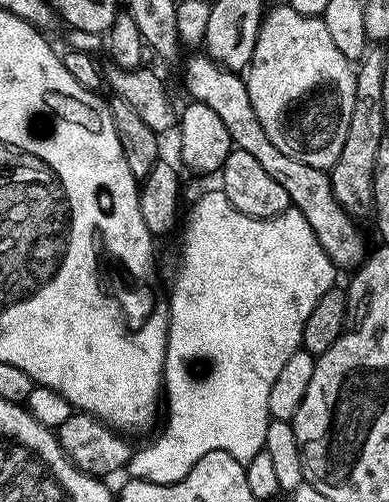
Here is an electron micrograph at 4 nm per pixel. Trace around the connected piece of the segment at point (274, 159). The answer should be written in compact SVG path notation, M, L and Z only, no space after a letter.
M200 55L200 57L191 57L187 61L187 66L183 69L183 85L187 88L188 98L191 101L200 101L205 103L205 107L217 111L221 123L231 136L231 144L234 148L241 151L249 151L261 167L265 167L271 178L279 186L285 187L289 195L292 206L301 215L305 215L305 223L313 227L313 235L317 235L317 243L329 255L329 259L340 270L354 271L367 260L369 248L367 241L359 234L356 218L350 213L346 213L337 203L337 199L331 190L330 176L324 170L317 167L309 167L297 159L289 159L289 155L273 147L265 135L265 127L257 119L257 111L253 111L253 103L249 103L249 91L247 90L246 80L236 70L227 69L224 65L219 64L213 58Z

